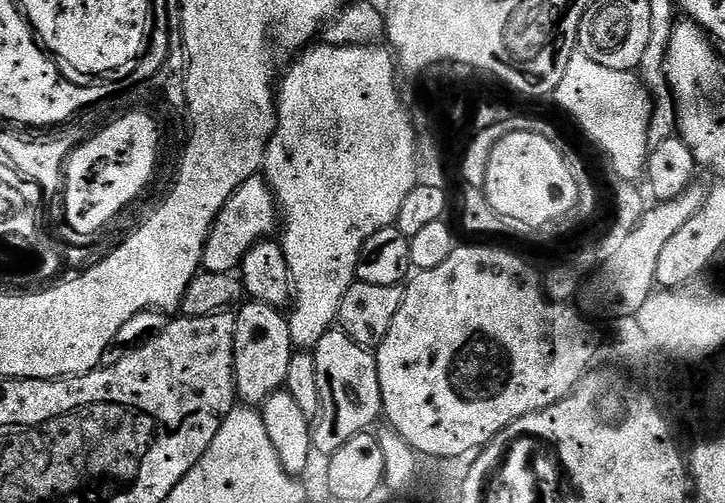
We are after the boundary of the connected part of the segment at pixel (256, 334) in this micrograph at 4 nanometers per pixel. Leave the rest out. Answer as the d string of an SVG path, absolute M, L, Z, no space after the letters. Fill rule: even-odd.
M255 302L241 303L235 318L232 373L236 379L236 395L245 405L260 406L270 394L281 391L288 382L286 370L290 370L294 351L288 318L281 309Z

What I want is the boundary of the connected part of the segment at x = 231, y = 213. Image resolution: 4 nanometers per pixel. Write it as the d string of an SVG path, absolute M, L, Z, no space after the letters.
M263 175L252 176L222 206L218 218L208 231L208 240L204 244L203 271L235 273L241 265L241 260L254 245L267 241L272 231L278 228L278 201L268 187L268 181Z

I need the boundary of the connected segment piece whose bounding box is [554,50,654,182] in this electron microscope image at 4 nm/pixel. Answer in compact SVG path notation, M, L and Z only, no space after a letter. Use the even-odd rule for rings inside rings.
M577 50L572 53L570 66L566 66L566 74L562 74L562 82L558 82L554 100L560 103L562 111L569 112L576 119L577 126L608 155L608 160L619 179L633 182L645 179L650 151L648 135L654 101L648 87L635 71L610 70L610 66L602 66L594 62L594 58L590 58L585 52Z

